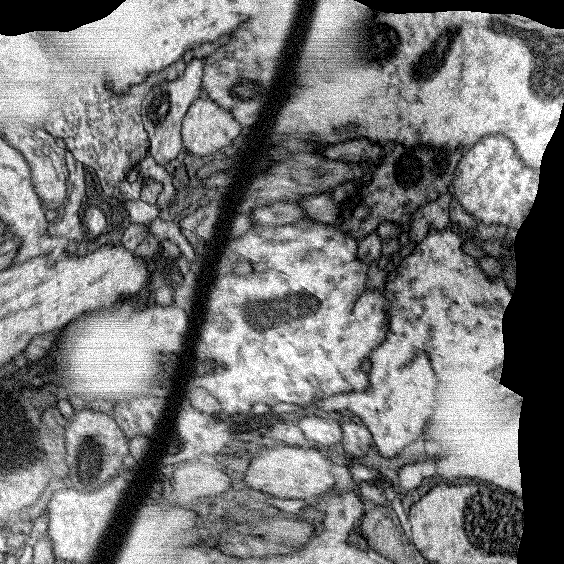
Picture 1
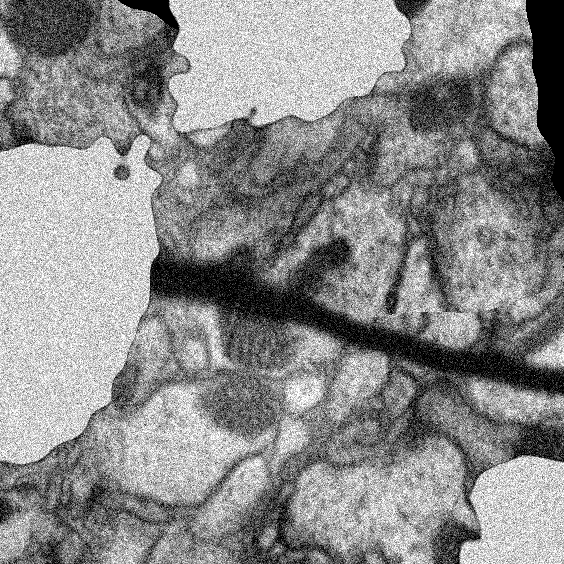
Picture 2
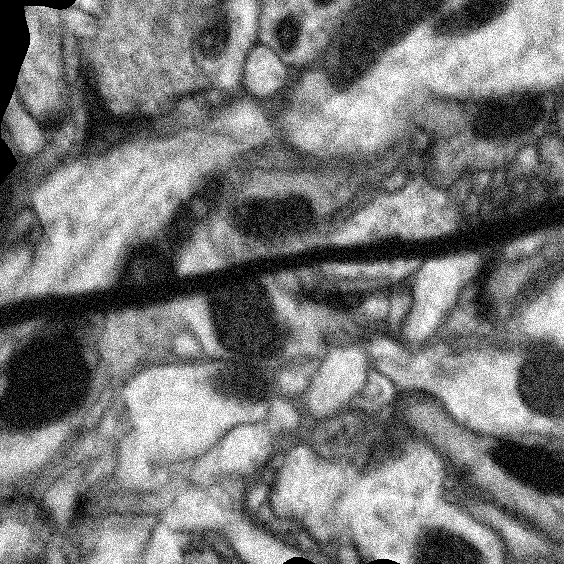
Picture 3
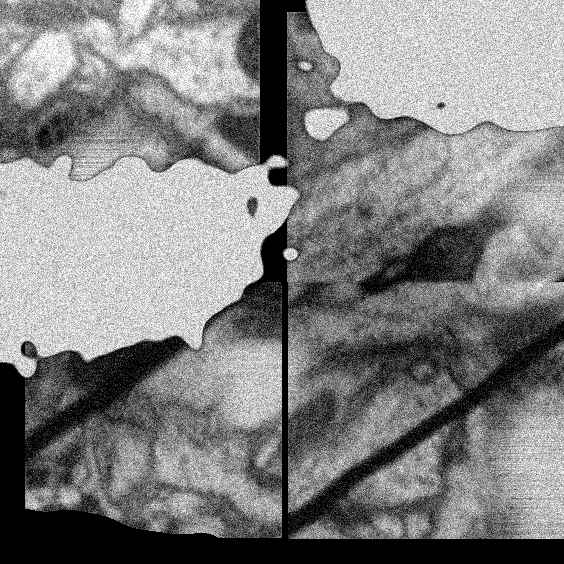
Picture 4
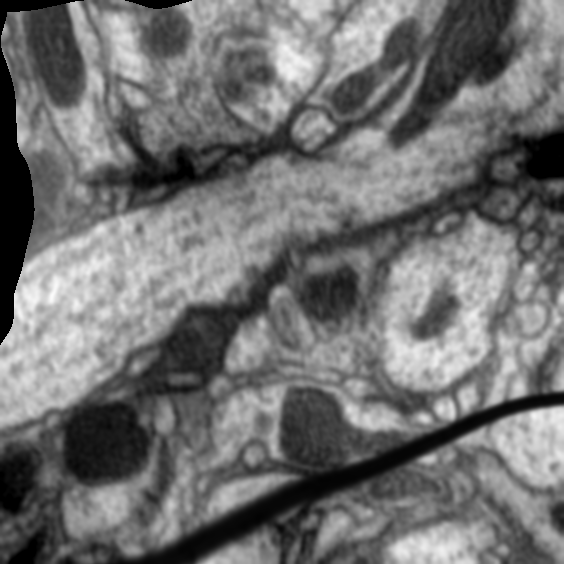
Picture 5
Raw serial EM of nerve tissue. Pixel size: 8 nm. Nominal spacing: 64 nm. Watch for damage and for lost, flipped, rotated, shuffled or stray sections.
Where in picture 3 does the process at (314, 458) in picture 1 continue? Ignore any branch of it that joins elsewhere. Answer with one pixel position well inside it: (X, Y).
(343, 373)

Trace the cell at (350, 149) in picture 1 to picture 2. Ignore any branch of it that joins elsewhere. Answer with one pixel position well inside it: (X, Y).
(383, 111)

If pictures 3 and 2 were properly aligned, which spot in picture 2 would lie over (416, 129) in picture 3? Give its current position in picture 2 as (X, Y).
(362, 129)

